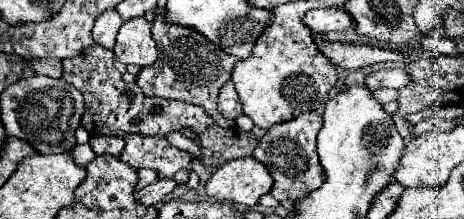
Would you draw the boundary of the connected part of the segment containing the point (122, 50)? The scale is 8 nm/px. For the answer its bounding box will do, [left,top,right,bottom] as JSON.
[113,17,157,65]

